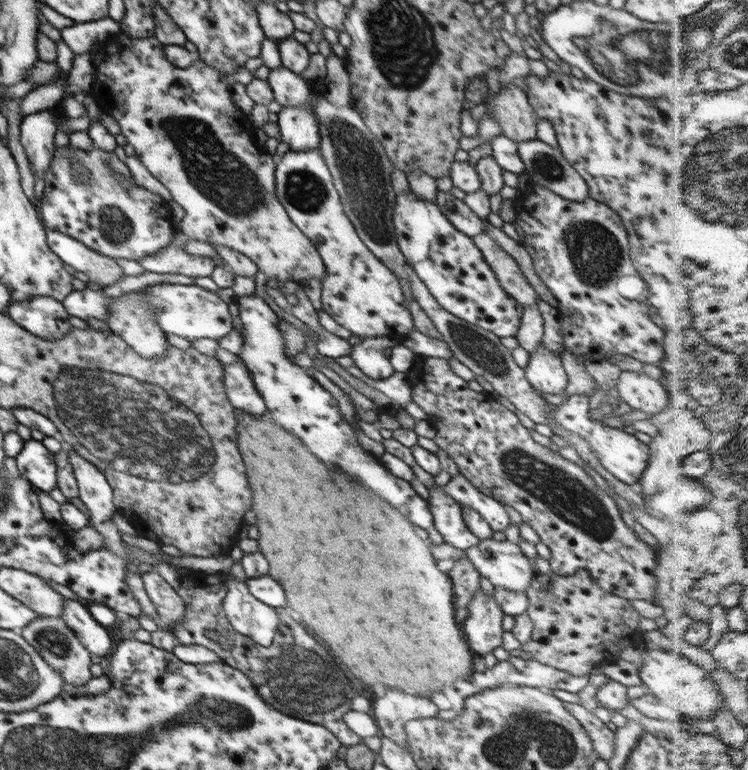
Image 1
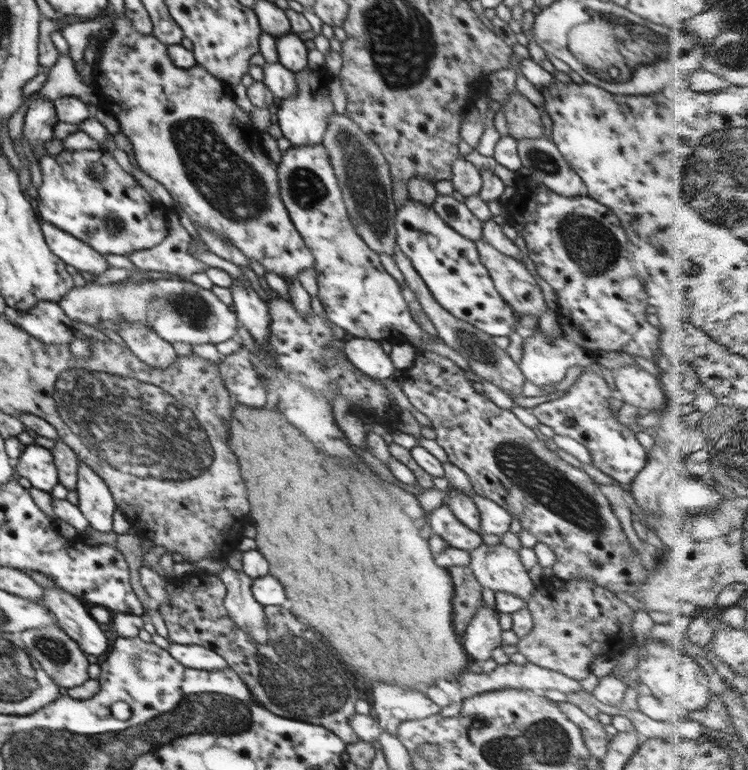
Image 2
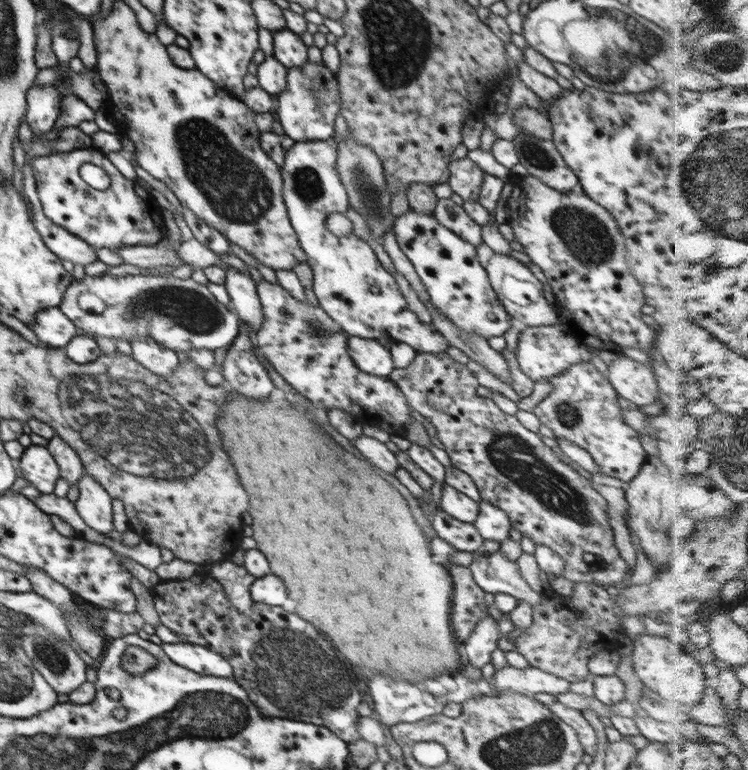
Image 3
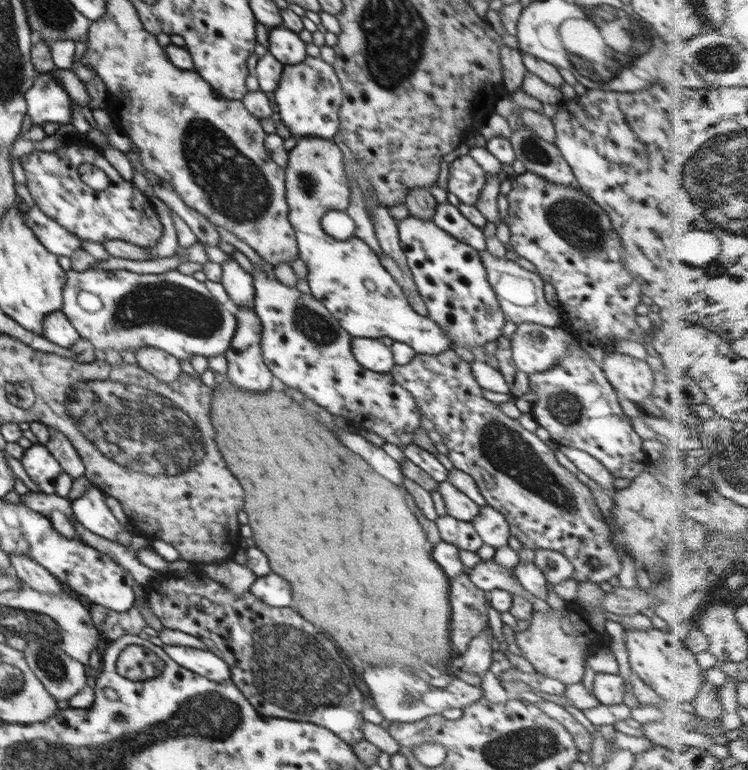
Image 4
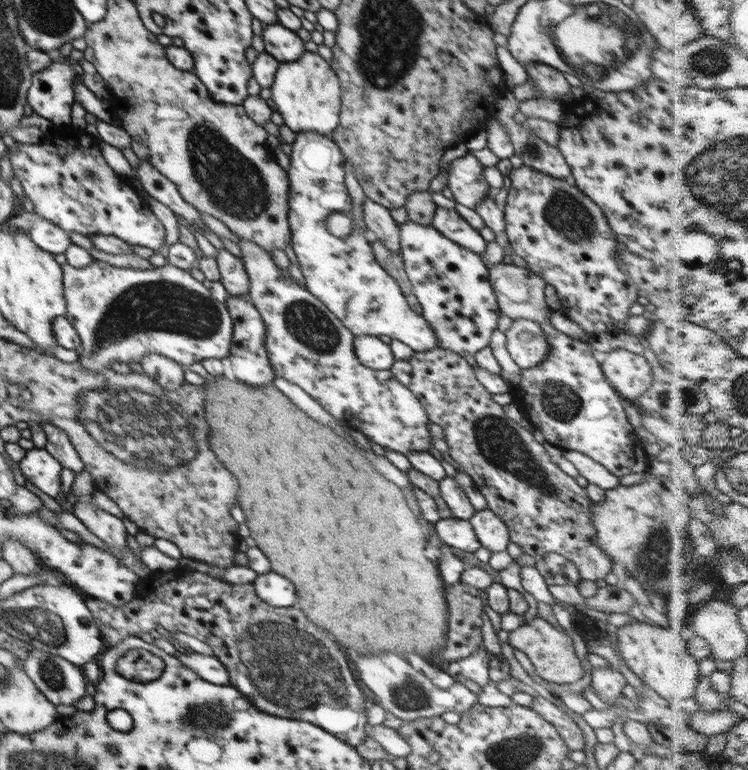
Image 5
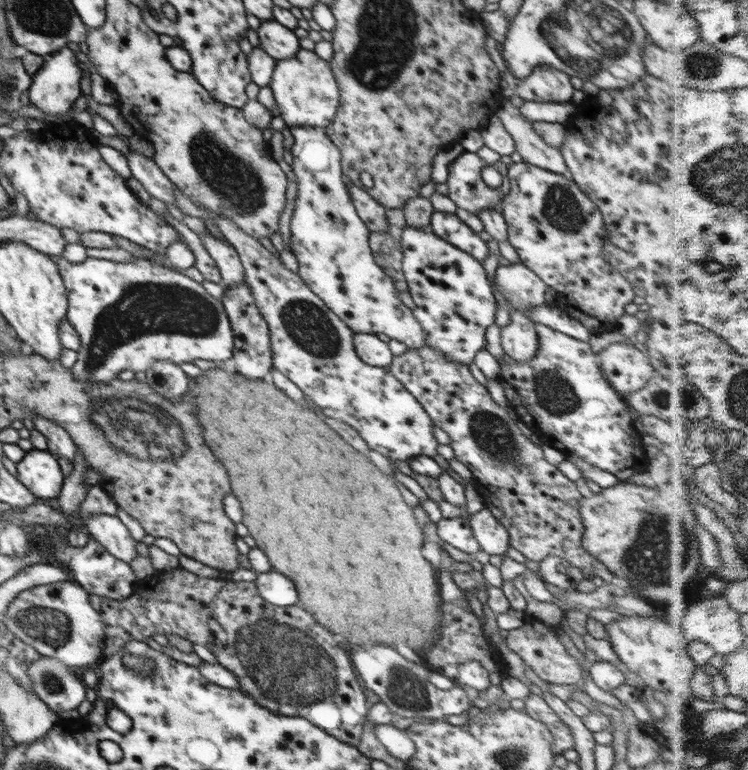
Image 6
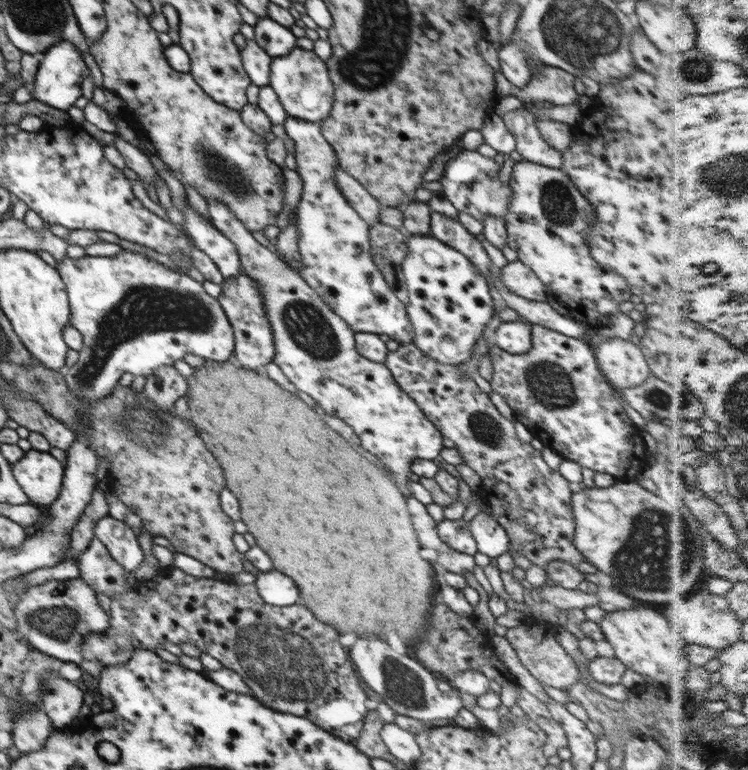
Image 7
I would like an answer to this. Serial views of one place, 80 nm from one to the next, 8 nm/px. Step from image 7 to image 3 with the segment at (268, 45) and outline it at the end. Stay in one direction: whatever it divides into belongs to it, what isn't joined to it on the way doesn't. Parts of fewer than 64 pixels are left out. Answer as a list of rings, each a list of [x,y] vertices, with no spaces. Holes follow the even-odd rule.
[[[282,29],[273,33],[273,56],[287,69],[302,66],[307,62],[307,46],[301,35],[290,29]]]

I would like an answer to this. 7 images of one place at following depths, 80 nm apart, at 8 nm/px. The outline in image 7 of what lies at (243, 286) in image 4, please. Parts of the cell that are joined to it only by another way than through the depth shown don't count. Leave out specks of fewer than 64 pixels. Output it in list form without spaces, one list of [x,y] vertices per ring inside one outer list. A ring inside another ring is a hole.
[[[190,205],[187,206],[185,211],[182,211],[186,222],[183,224],[188,235],[190,235],[195,242],[196,248],[200,252],[204,252],[214,262],[214,265],[222,273],[224,278],[236,278],[239,273],[243,273],[241,266],[240,256],[238,251],[235,250],[234,243],[228,240],[208,219],[204,219],[200,214],[196,213]]]

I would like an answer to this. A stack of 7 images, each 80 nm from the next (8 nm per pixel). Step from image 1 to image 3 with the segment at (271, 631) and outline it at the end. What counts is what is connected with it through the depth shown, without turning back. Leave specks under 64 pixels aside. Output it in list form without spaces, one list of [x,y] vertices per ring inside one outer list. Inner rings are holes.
[[[229,559],[206,566],[206,571],[223,586],[232,607],[238,613],[242,615],[252,613],[253,601],[250,585],[255,581],[255,576],[252,576],[243,566],[235,565]]]

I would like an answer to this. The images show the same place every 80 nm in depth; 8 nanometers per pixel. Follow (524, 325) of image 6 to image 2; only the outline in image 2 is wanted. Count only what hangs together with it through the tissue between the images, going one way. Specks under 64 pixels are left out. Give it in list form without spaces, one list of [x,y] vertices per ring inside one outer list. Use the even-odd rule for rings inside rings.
[[[541,330],[523,341],[523,357],[520,370],[536,386],[558,384],[570,366],[590,366],[596,355],[566,340],[561,333],[558,339],[547,338]]]

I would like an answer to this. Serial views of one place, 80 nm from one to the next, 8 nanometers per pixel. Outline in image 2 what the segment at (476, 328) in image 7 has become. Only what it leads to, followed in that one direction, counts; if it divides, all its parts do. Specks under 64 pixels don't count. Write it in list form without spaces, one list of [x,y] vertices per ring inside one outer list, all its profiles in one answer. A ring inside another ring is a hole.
[[[410,199],[397,208],[395,229],[397,232],[397,246],[411,261],[413,268],[422,277],[432,296],[442,308],[445,308],[456,318],[465,320],[492,336],[509,336],[515,331],[519,318],[513,308],[496,290],[489,270],[480,263],[477,246],[473,240],[450,228],[450,225],[446,224],[446,221],[442,220],[442,217],[438,216],[438,213],[431,206]]]

